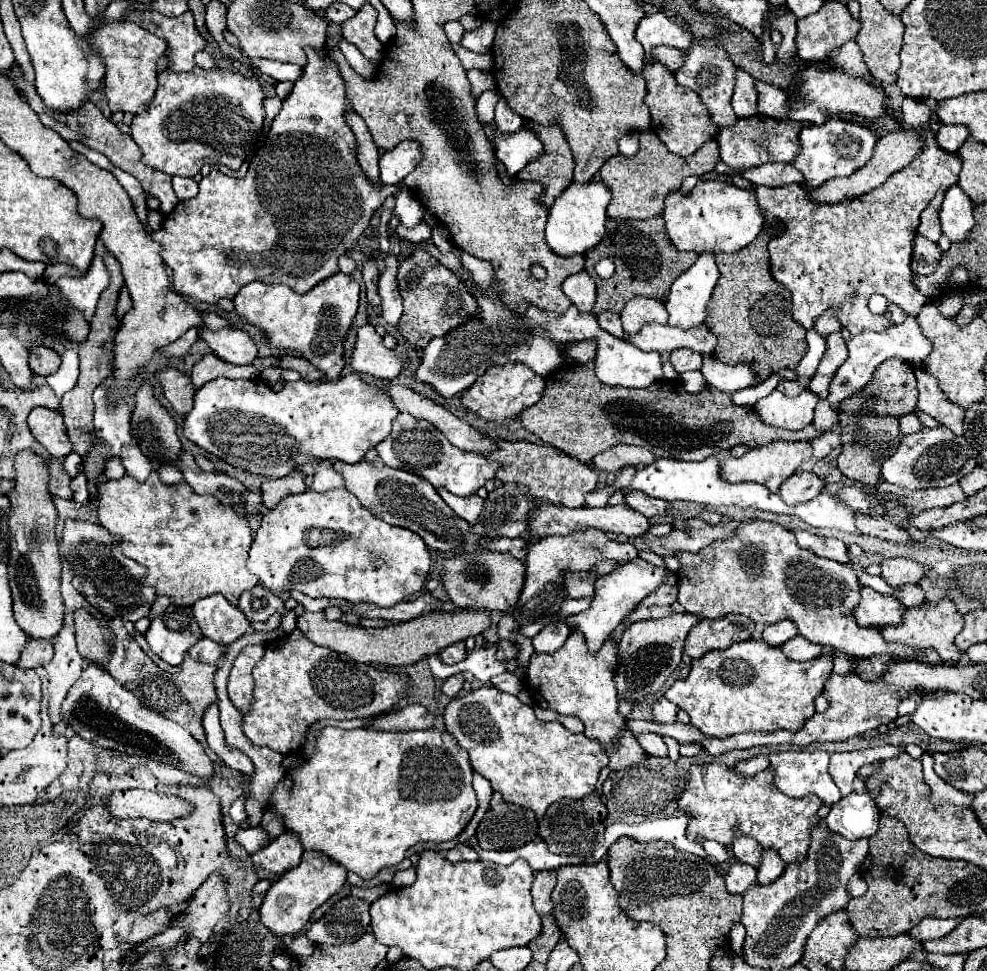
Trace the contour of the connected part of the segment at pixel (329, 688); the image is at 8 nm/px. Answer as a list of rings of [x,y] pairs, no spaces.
[[[298,629],[272,643],[276,643],[276,647],[268,647],[252,673],[252,707],[248,713],[242,713],[242,731],[258,747],[270,747],[282,755],[294,753],[304,745],[306,727],[314,721],[356,719],[388,713],[408,689],[408,681],[404,677],[378,671],[372,665],[352,661],[348,655],[314,645]]]

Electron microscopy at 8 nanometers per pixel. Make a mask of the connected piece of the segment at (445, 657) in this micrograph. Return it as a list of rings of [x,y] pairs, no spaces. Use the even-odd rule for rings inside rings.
[[[460,641],[460,643],[454,643],[454,645],[446,647],[446,649],[442,649],[442,651],[438,653],[438,657],[440,657],[440,661],[442,661],[442,663],[446,663],[446,665],[460,663],[462,659],[466,659],[466,649],[464,649],[464,643]]]

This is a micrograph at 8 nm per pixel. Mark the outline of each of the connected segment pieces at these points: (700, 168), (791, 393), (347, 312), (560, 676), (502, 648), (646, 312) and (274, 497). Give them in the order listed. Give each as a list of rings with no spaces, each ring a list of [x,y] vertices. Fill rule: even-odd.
[[[644,131],[640,135],[640,149],[634,157],[614,155],[600,169],[600,181],[610,189],[612,201],[608,205],[608,217],[612,219],[650,219],[662,215],[664,199],[674,189],[680,189],[682,181],[688,175],[704,175],[714,171],[714,165],[720,161],[718,143],[706,141],[690,157],[678,157],[666,149],[666,145],[652,133]]]
[[[782,379],[776,389],[778,389],[780,393],[784,393],[786,397],[796,397],[796,395],[800,395],[800,391],[802,391],[802,387],[800,387],[798,381],[788,381],[788,379]]]
[[[336,273],[304,295],[294,293],[286,285],[266,285],[260,281],[252,281],[238,291],[238,295],[234,297],[234,307],[240,317],[268,335],[270,347],[302,355],[324,373],[322,381],[334,381],[340,377],[340,371],[344,367],[342,345],[348,327],[358,311],[358,297],[360,285],[350,275]]]
[[[572,629],[570,637],[568,637],[568,641],[562,645],[562,649],[558,649],[558,651],[554,651],[554,653],[536,653],[536,651],[534,651],[534,655],[530,657],[528,667],[524,669],[526,689],[528,689],[530,697],[534,699],[534,703],[536,703],[538,707],[542,707],[542,709],[552,709],[552,711],[562,713],[562,715],[574,715],[574,717],[578,717],[578,719],[584,723],[584,727],[586,727],[586,737],[592,739],[592,741],[598,741],[598,743],[606,749],[608,757],[610,757],[608,767],[610,767],[612,771],[620,771],[622,765],[640,763],[640,761],[644,761],[644,757],[646,757],[646,753],[640,749],[640,745],[638,745],[638,741],[636,741],[636,737],[634,737],[632,733],[626,731],[622,737],[618,737],[620,731],[622,731],[624,725],[626,725],[626,719],[622,719],[622,717],[618,715],[618,695],[616,695],[614,681],[612,681],[614,669],[616,669],[616,651],[618,651],[618,649],[616,649],[616,643],[614,643],[612,637],[610,637],[610,639],[598,649],[598,653],[590,653],[588,647],[586,647],[586,641],[584,641],[582,631],[580,631],[580,629]],[[616,737],[618,737],[618,741],[620,741],[620,747],[618,747],[618,749],[612,747],[612,743],[610,743],[610,741],[614,741]]]
[[[498,641],[498,659],[500,661],[508,661],[516,657],[518,657],[518,649],[510,641]]]
[[[634,297],[626,303],[626,307],[620,313],[624,333],[634,335],[638,333],[646,323],[668,323],[668,313],[662,301],[650,299],[650,297]]]
[[[292,471],[288,477],[282,477],[282,479],[268,479],[264,485],[262,485],[262,497],[264,497],[264,505],[268,509],[274,509],[284,497],[288,495],[296,495],[296,493],[302,493],[306,491],[306,485],[304,485],[304,473],[302,471]]]

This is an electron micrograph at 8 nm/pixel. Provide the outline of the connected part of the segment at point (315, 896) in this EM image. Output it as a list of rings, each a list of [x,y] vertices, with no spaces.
[[[304,851],[300,865],[286,871],[266,893],[264,903],[258,909],[260,923],[266,925],[278,937],[296,935],[308,923],[312,911],[322,903],[326,903],[332,895],[336,895],[344,883],[346,883],[346,869],[342,865],[328,861],[326,855]]]

